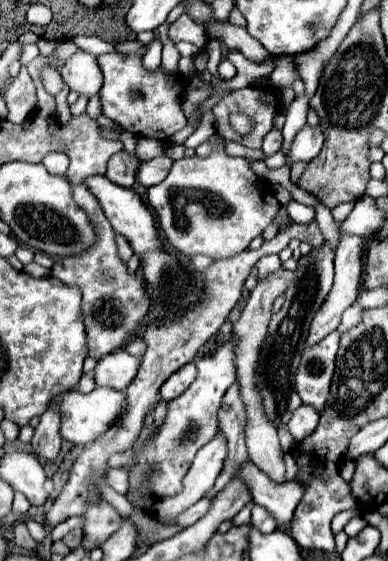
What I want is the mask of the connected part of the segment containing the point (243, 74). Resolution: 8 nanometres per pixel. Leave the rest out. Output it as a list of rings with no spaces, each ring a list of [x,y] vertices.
[[[230,52],[228,60],[238,68],[238,74],[229,80],[219,81],[211,96],[222,90],[234,91],[244,88],[258,78],[268,78],[274,70],[274,58],[272,56],[268,62],[248,62],[248,58],[244,58],[244,54]]]

